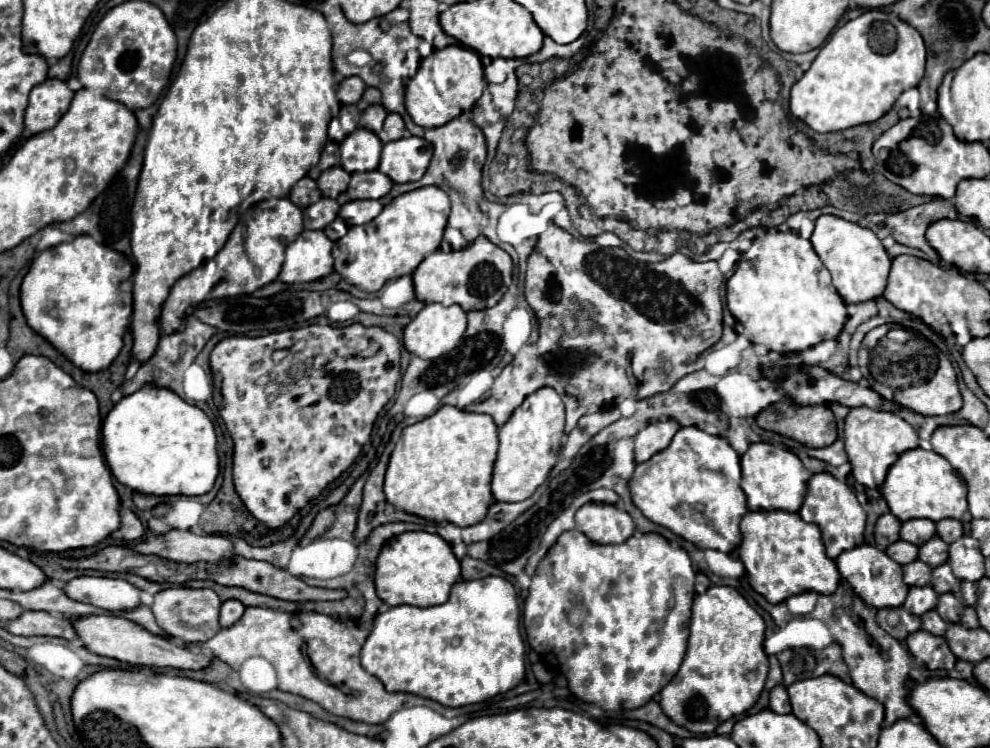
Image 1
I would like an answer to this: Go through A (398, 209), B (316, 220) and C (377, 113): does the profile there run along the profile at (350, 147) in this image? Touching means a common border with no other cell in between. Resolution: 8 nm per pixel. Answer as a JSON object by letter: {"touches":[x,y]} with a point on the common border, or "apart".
{"A":"apart","B":"apart","C":{"touches":[369,129]}}

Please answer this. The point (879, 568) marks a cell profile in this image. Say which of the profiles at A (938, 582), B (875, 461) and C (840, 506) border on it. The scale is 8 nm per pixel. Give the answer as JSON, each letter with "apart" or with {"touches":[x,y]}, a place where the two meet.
{"A":"apart","B":"apart","C":{"touches":[849,549]}}

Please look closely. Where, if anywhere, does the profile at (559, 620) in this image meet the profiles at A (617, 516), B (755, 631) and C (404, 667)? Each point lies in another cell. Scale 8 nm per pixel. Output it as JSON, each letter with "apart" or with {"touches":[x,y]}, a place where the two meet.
{"A":{"touches":[601,543]},"B":{"touches":[686,647]},"C":{"touches":[522,629]}}

